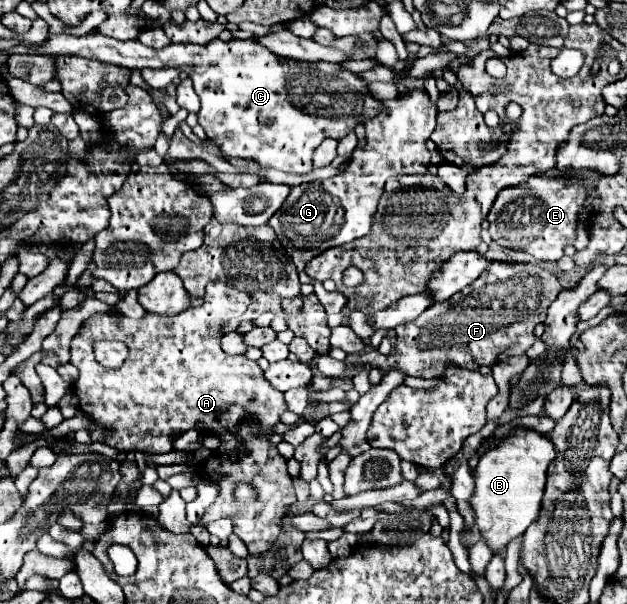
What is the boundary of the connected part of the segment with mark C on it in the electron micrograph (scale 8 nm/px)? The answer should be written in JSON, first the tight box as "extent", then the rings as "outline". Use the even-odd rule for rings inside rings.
{"extent":[20,31,382,175],"outline":[[[90,31],[82,37],[60,33],[44,39],[40,45],[28,45],[28,43],[20,43],[20,45],[34,51],[42,51],[44,55],[50,55],[50,57],[80,55],[80,57],[98,59],[104,63],[114,63],[114,65],[122,65],[126,69],[138,69],[138,71],[174,67],[186,73],[194,81],[194,89],[202,101],[202,107],[198,111],[198,123],[206,131],[208,139],[214,141],[224,155],[252,159],[260,167],[272,167],[272,169],[280,169],[296,175],[306,175],[312,171],[312,155],[326,137],[342,139],[358,123],[366,123],[368,119],[378,115],[378,111],[382,111],[382,101],[378,101],[368,91],[368,83],[358,73],[352,73],[338,63],[324,63],[324,61],[306,63],[290,57],[280,57],[272,53],[268,47],[264,47],[262,43],[252,39],[244,39],[244,41],[214,39],[202,47],[172,43],[164,49],[150,49],[140,41],[118,41],[102,33]]]}

